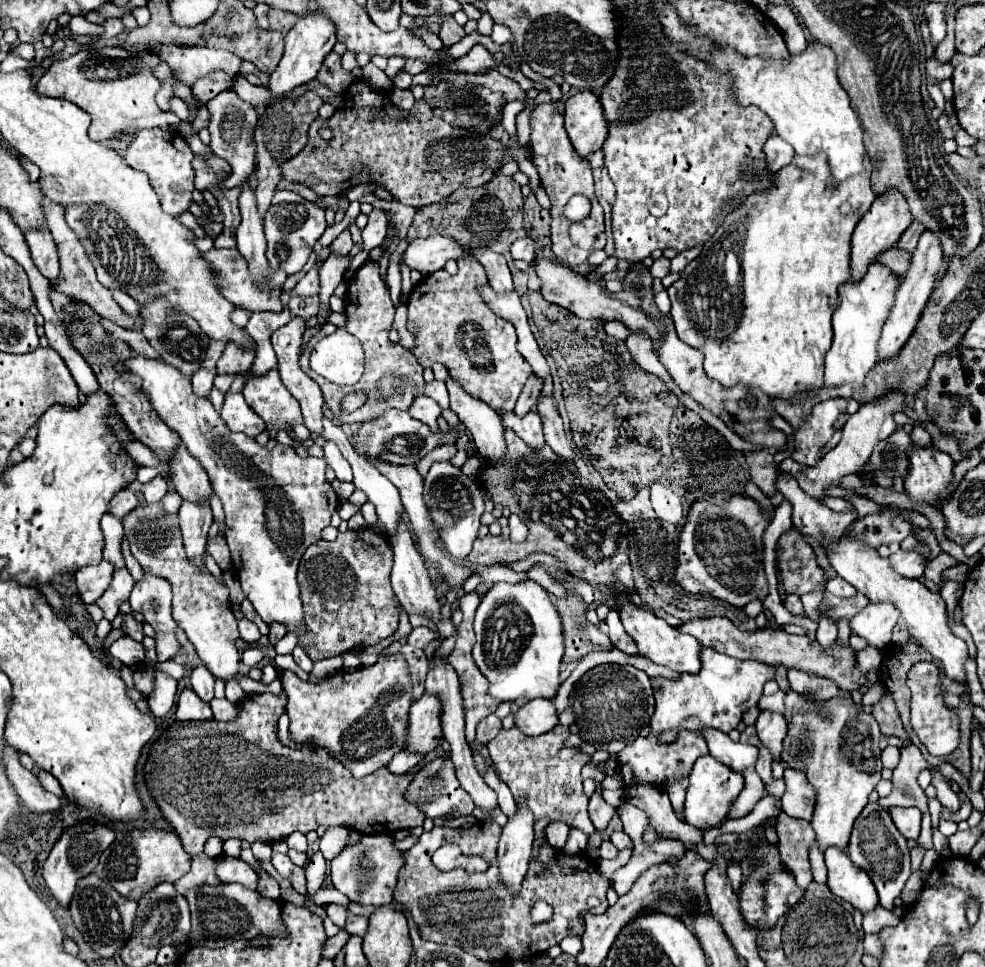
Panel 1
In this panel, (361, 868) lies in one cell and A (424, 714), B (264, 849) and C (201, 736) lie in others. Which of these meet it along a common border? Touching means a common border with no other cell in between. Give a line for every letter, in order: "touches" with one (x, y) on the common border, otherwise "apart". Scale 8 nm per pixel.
A: apart
B: apart
C: touches (378, 833)

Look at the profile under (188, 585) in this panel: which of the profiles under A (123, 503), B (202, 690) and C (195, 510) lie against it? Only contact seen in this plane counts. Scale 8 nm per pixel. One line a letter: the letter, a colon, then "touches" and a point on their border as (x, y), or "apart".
A: touches (129, 512)
B: touches (207, 669)
C: touches (183, 545)

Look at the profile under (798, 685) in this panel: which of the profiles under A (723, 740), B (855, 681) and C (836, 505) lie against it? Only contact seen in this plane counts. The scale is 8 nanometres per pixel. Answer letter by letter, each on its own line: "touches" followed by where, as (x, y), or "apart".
A: apart
B: touches (817, 675)
C: apart

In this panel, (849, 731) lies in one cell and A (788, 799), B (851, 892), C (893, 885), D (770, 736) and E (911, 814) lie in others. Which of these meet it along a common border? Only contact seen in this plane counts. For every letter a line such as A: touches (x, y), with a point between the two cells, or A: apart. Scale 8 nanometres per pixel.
A: touches (808, 783)
B: touches (834, 847)
C: touches (853, 825)
D: touches (782, 741)
E: apart

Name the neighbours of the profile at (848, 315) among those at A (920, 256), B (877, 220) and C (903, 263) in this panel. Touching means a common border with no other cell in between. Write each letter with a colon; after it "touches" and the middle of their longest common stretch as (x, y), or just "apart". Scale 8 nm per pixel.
A: touches (884, 322)
B: touches (864, 274)
C: touches (890, 269)

